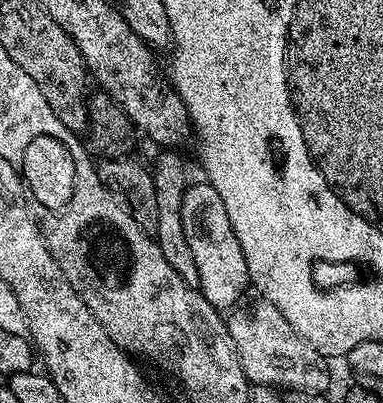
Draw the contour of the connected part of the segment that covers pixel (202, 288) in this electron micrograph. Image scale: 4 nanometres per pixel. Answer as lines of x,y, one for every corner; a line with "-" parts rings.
210,183
202,184
188,184
181,204
181,224
196,264
199,292
214,309
231,311
249,289
249,267
245,263
245,251
241,251
241,243
237,243
233,223
229,223
225,203
221,203
221,195
217,195

